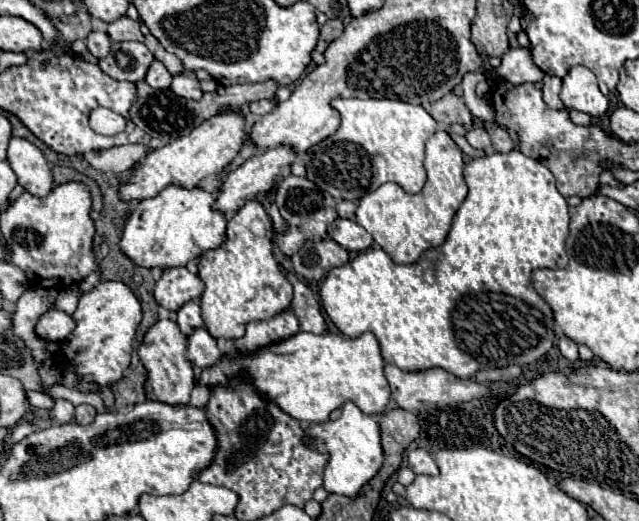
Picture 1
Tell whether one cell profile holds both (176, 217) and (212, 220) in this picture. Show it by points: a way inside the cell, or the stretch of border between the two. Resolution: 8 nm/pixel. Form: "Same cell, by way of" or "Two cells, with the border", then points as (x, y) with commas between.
Same cell, by way of (194, 217)

